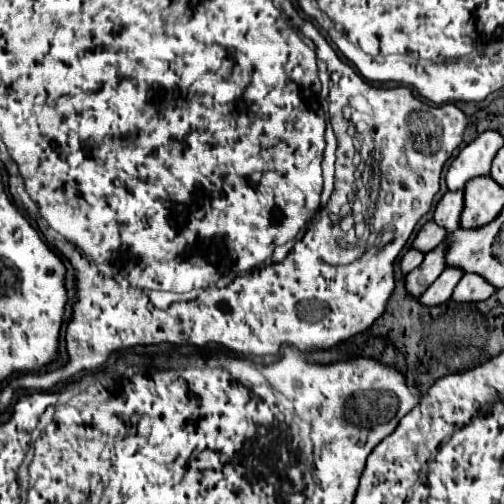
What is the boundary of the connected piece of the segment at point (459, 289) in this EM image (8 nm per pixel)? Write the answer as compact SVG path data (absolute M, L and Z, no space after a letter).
M465 273L453 291L453 301L483 301L495 293L495 287L477 273Z

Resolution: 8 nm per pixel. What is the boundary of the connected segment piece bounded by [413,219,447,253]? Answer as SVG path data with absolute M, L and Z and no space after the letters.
M431 219L417 233L417 237L413 241L413 247L423 251L423 253L429 253L431 249L435 249L445 239L445 235L447 235L447 231L441 225L435 225L435 221Z

